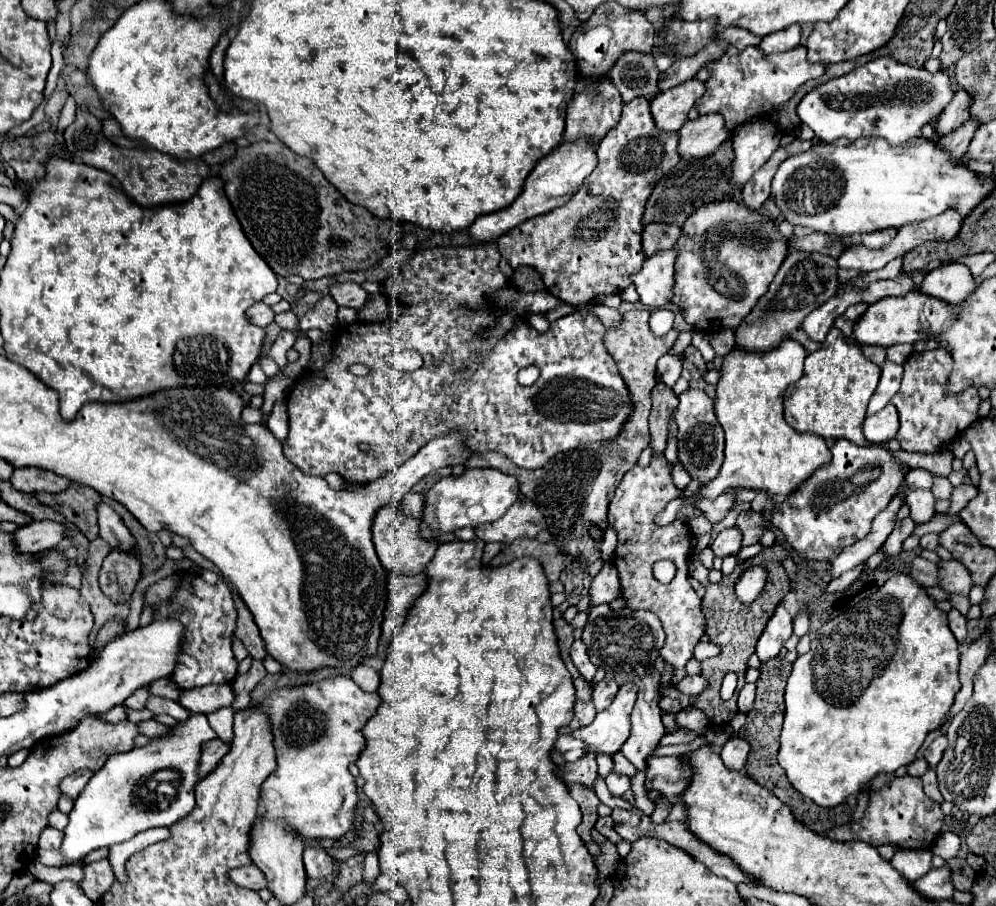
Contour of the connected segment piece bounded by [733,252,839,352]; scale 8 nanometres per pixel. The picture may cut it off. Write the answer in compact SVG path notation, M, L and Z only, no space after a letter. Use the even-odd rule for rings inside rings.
M791 252L783 260L775 280L769 284L767 294L759 298L755 308L743 318L735 332L735 346L745 352L769 352L777 348L789 334L801 326L803 318L835 296L839 288L837 280L837 260L823 254L809 254L809 252Z

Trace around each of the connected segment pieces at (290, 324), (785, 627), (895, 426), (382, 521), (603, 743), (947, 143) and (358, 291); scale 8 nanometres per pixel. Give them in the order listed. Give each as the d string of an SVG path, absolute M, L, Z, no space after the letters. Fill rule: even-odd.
M287 310L287 312L281 312L275 316L275 322L283 328L283 330L291 330L297 334L297 340L301 340L301 336L307 336L301 328L299 328L299 318L295 316L293 310Z
M779 604L757 642L755 654L759 656L759 660L767 662L767 660L775 658L791 634L793 634L793 618L783 608L783 604Z
M887 404L881 412L865 418L863 422L863 434L869 442L885 444L891 440L899 430L899 416L893 404Z
M393 500L385 508L381 508L373 520L373 542L379 560L393 576L415 576L425 572L427 564L433 560L437 542L435 540L423 540L419 534L419 520L407 518L401 514L401 502Z
M625 684L619 688L613 704L599 712L593 720L593 724L573 730L571 736L583 740L589 748L595 750L595 754L607 754L613 756L621 750L625 740L629 738L629 714L635 702L637 686Z
M969 118L969 120L967 120L961 128L957 128L955 132L951 132L951 134L939 138L939 140L937 140L937 146L943 148L945 152L949 152L953 158L961 158L961 156L967 152L967 146L969 146L969 142L971 142L971 138L973 138L973 134L975 134L977 128L979 128L979 124L977 124L973 118Z
M355 282L333 284L331 286L331 296L335 298L335 302L339 306L347 306L347 308L355 308L355 310L359 310L369 298L369 294L363 290L363 286L355 284Z

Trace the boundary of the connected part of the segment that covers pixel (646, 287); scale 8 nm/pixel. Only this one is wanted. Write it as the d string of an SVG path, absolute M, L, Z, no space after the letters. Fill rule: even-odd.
M675 250L657 252L643 262L643 268L633 276L641 304L649 310L667 306L673 298L673 276L675 276Z

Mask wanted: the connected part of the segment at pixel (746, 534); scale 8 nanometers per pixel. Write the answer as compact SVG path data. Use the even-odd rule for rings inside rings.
M745 510L739 514L737 518L737 528L741 530L743 534L743 546L751 546L751 544L757 544L761 540L761 536L765 534L765 528L767 522L765 522L765 516L761 512L753 512L753 510Z

